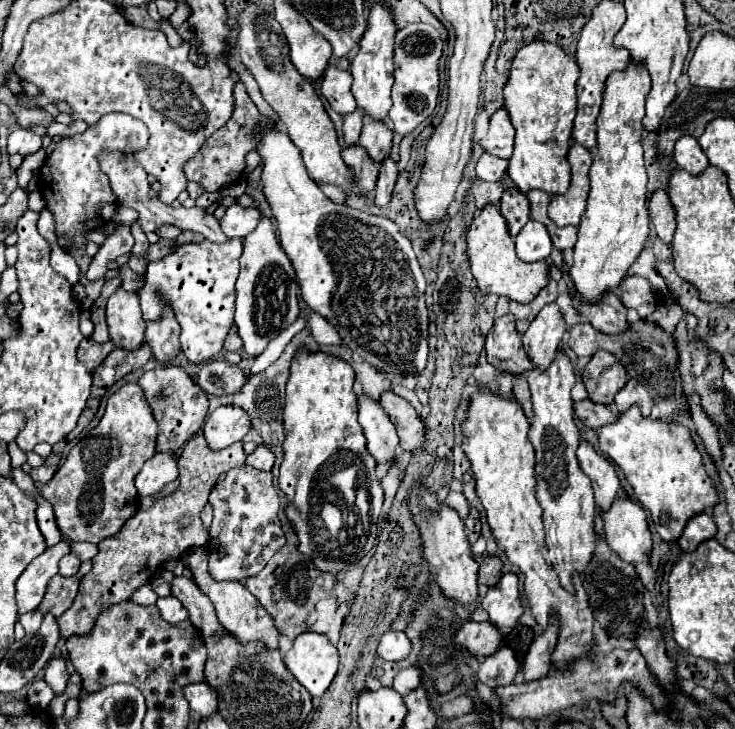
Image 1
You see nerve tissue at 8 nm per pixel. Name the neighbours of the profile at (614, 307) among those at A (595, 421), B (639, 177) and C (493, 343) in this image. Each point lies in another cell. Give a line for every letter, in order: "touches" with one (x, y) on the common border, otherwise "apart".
A: apart
B: touches (591, 303)
C: apart

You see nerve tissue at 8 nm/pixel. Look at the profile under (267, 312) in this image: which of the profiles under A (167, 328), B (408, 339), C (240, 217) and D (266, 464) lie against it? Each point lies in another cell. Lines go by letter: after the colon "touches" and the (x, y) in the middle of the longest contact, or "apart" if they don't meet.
A: apart
B: touches (289, 260)
C: touches (254, 228)
D: apart

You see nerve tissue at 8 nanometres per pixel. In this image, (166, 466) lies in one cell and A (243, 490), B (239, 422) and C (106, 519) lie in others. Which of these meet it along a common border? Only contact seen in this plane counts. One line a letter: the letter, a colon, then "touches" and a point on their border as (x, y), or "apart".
A: apart
B: apart
C: touches (138, 472)

